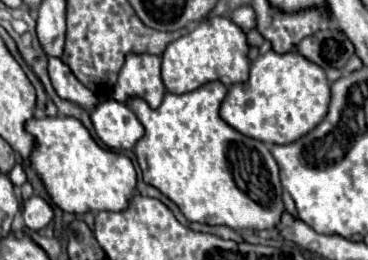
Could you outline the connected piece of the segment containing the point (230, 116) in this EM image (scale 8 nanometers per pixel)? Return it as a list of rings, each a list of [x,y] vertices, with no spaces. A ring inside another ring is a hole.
[[[268,51],[250,65],[250,79],[228,89],[220,117],[238,133],[264,143],[292,143],[308,135],[324,117],[330,103],[330,81],[316,63],[298,53],[278,55]]]

